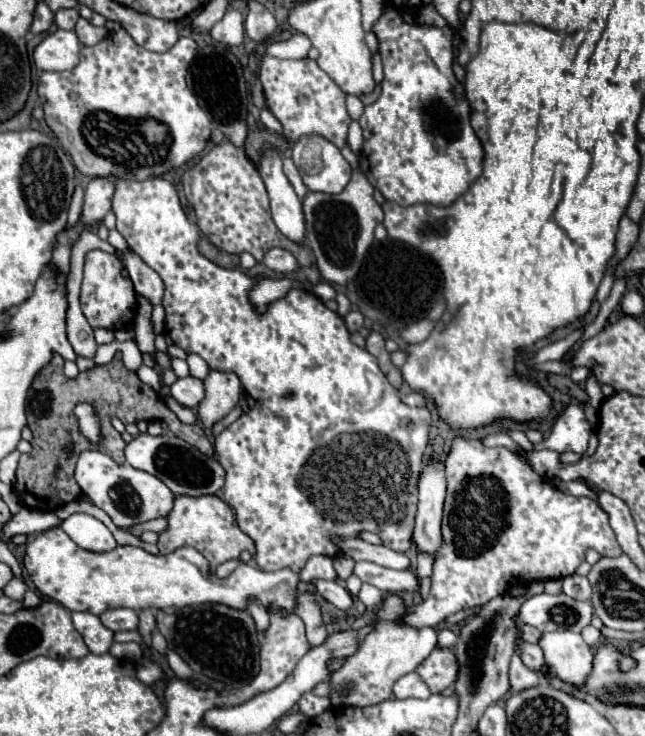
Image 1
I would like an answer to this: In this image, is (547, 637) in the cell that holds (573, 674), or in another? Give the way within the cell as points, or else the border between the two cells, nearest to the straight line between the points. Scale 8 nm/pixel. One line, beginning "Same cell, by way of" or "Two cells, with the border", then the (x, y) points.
Same cell, by way of (556, 658)

